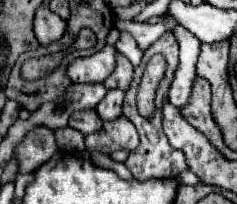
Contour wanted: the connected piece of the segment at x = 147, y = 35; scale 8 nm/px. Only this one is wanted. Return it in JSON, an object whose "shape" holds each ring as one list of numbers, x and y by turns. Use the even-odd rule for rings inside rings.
{"shape":[[163,16,163,20,157,22,155,26,141,24,141,22,131,22,131,20,121,20,121,22,117,22,117,28,129,30,133,34,133,38,137,40,139,48,145,52,145,48,149,48,165,30,173,30,175,22,171,18,167,18,167,16]]}

